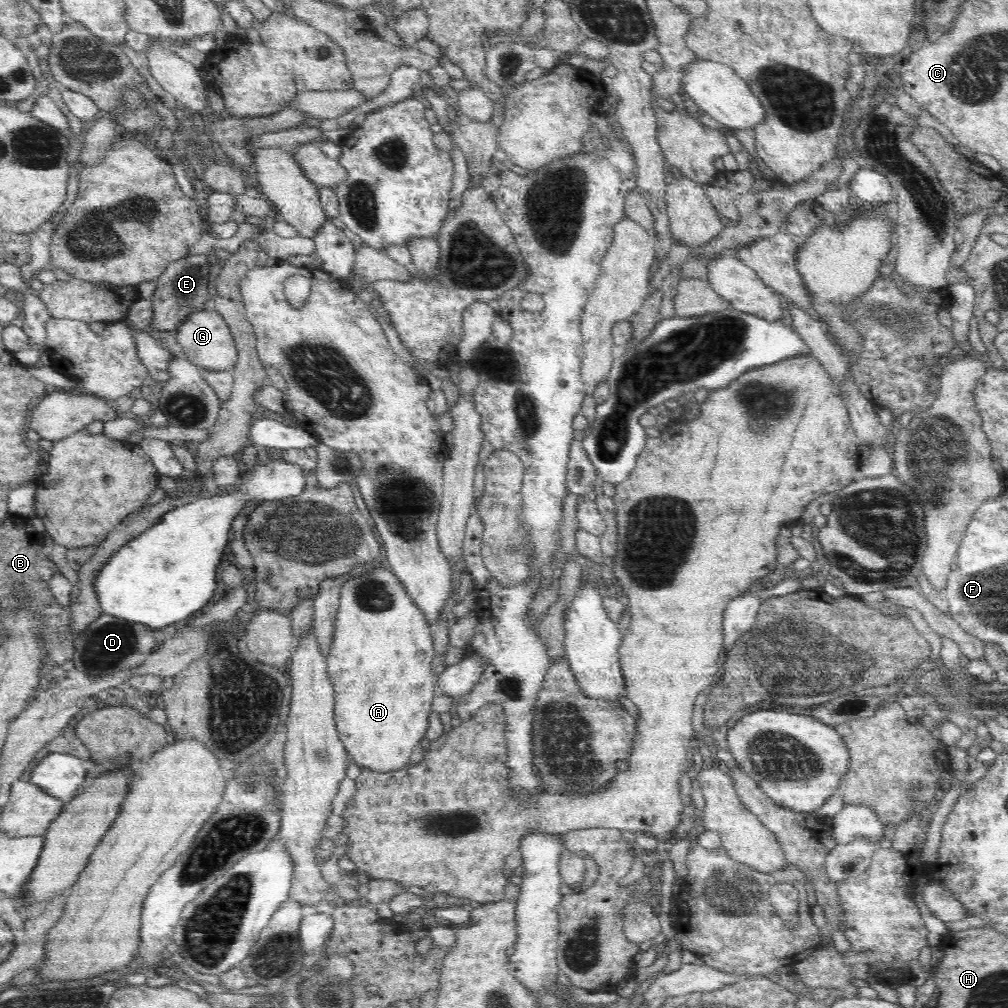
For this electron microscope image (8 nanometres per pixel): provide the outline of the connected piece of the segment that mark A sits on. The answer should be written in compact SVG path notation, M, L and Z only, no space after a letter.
M383 567L368 570L360 574L360 576L350 577L341 587L339 597L339 609L335 620L334 634L330 643L330 650L327 652L327 673L332 681L334 689L334 722L340 737L340 741L344 743L346 752L351 758L351 762L356 763L360 768L368 768L374 772L390 772L410 766L410 756L412 751L419 744L422 737L425 736L429 728L428 716L432 712L432 700L434 696L434 683L437 682L437 675L432 670L432 660L434 660L435 650L433 645L433 636L431 634L432 627L426 621L424 613L420 607L410 599L406 593L406 588L402 582L398 580L395 574Z

